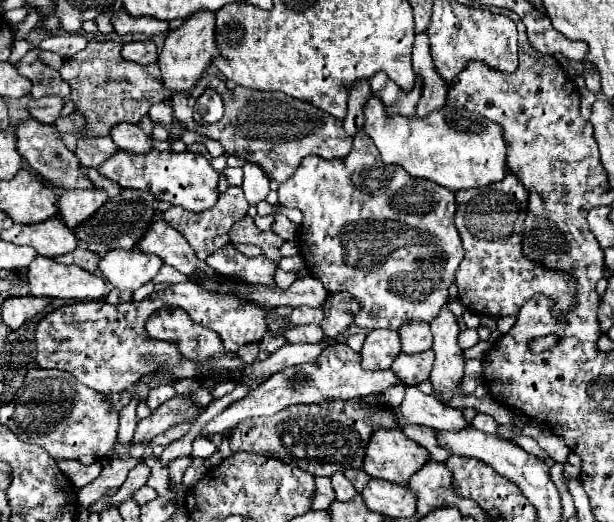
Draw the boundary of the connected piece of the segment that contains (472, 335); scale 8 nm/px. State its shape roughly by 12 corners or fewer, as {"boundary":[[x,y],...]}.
{"boundary":[[466,328],[458,336],[462,348],[470,348],[478,342],[478,330]]}

